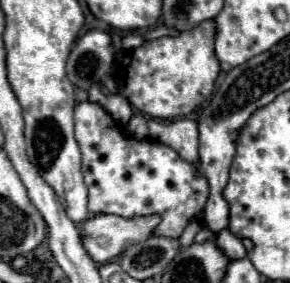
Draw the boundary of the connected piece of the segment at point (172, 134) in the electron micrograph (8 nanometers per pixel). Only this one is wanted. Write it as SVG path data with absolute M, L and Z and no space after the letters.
M181 118L181 120L175 120L175 122L159 122L159 120L149 120L149 136L161 144L167 144L171 146L185 162L193 164L193 166L199 166L199 124L191 118Z

